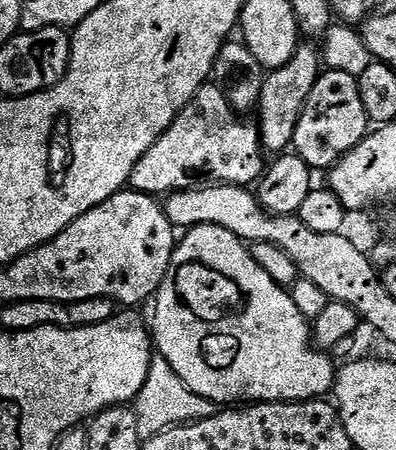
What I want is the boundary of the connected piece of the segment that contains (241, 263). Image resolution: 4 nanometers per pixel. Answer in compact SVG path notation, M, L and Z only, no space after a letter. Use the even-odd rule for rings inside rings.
M197 226L188 228L182 233L181 239L175 245L175 253L171 265L164 278L162 286L153 297L155 304L155 321L150 321L149 328L153 333L153 344L158 355L164 356L177 370L181 382L193 390L193 394L201 394L201 398L211 400L217 406L250 406L252 404L295 404L299 400L317 400L326 397L334 389L337 375L337 364L330 360L326 351L313 346L313 328L309 320L297 308L294 298L284 285L277 283L269 274L265 274L258 262L251 256L251 248L237 238L229 230L221 226Z

